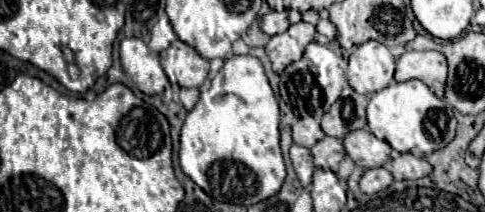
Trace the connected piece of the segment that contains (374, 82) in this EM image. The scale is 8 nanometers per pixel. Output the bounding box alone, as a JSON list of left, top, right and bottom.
[346,40,394,94]

